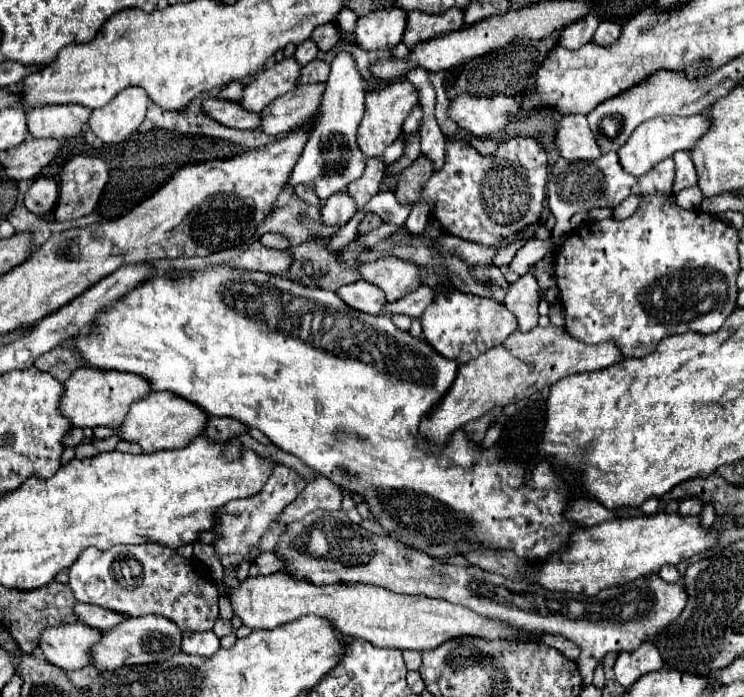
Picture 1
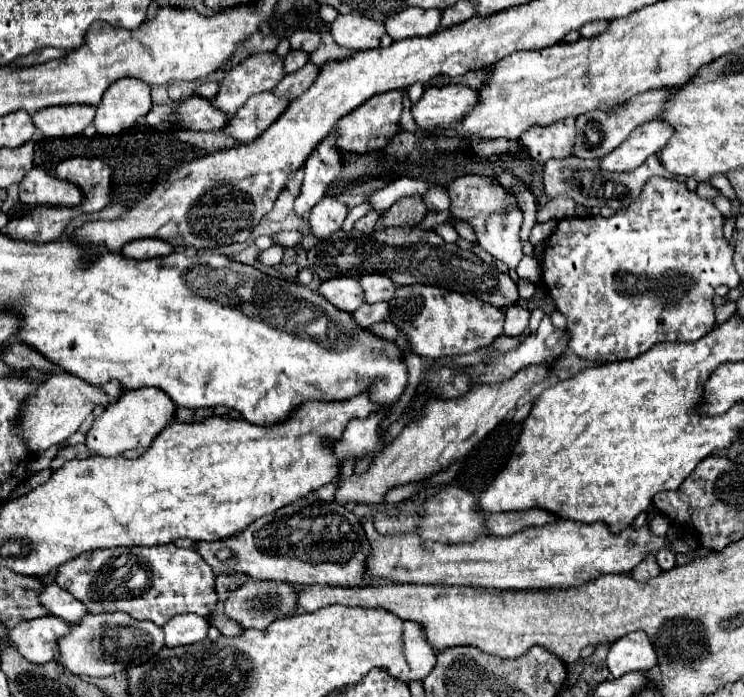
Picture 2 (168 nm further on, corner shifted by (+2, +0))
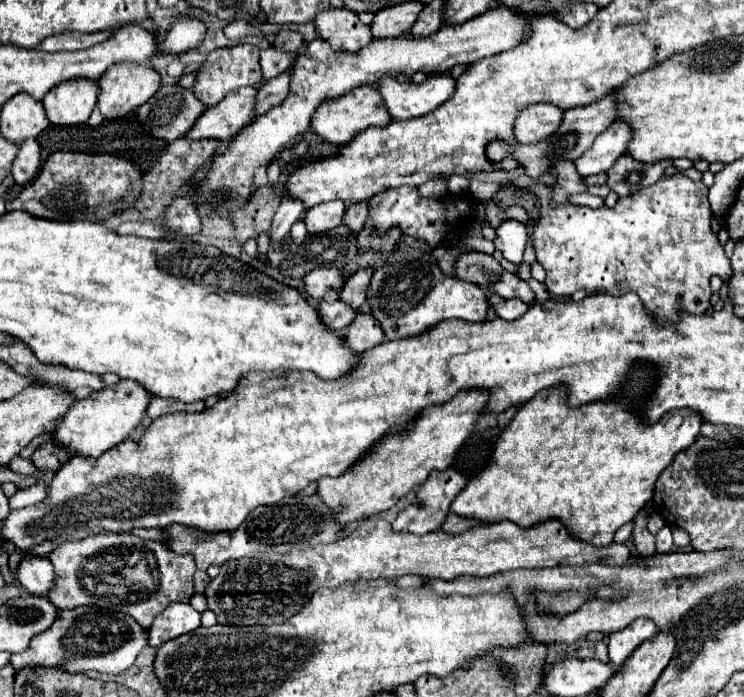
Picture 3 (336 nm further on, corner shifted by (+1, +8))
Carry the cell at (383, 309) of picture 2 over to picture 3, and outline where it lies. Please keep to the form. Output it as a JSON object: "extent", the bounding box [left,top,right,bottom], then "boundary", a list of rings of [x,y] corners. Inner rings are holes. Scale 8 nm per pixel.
{"extent":[317,301,359,331],"boundary":[[[319,301],[317,313],[319,313],[323,325],[327,325],[329,329],[335,329],[335,331],[345,329],[359,315],[359,311],[353,311],[349,305],[341,303],[341,301],[335,301],[335,303]]]}

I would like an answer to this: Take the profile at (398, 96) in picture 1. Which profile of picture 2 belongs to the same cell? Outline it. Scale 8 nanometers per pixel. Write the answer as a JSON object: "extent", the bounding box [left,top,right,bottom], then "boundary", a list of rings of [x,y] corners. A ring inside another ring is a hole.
{"extent":[334,89,404,153],"boundary":[[[402,89],[386,91],[386,93],[370,97],[358,109],[354,109],[346,117],[342,117],[342,121],[338,121],[334,127],[338,131],[338,147],[344,153],[376,153],[376,151],[382,151],[392,141],[392,137],[400,131],[402,99],[404,99]]]}

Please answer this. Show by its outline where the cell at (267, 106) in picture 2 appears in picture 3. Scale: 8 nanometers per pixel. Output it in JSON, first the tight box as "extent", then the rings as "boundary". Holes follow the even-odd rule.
{"extent":[187,87,255,141],"boundary":[[[255,87],[253,89],[235,89],[233,93],[229,93],[229,97],[225,97],[225,101],[219,101],[217,105],[207,107],[201,117],[195,121],[195,125],[187,131],[189,139],[219,139],[219,141],[227,141],[231,137],[235,137],[245,125],[249,125],[249,121],[255,117]]]}

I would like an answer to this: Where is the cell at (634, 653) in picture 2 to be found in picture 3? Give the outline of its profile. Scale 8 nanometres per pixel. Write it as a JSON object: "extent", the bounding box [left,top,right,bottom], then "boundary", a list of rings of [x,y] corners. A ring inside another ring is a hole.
{"extent":[609,617,657,665],"boundary":[[[645,617],[635,619],[625,629],[609,635],[609,659],[615,665],[621,665],[643,641],[651,639],[657,633],[657,625]]]}

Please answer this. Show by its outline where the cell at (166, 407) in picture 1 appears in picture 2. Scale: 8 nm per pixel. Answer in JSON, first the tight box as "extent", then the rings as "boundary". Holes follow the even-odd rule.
{"extent":[86,387,176,457],"boundary":[[[142,387],[126,391],[118,403],[110,405],[98,419],[94,419],[92,429],[86,433],[86,445],[92,453],[104,457],[116,457],[126,449],[150,447],[150,443],[170,425],[176,417],[176,405],[170,397],[156,387]]]}

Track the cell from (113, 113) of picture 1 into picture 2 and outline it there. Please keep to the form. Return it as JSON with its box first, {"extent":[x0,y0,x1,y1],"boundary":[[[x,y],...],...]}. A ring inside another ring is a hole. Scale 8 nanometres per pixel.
{"extent":[94,77,150,135],"boundary":[[[126,77],[124,81],[112,83],[108,93],[104,93],[96,107],[94,127],[100,135],[118,135],[136,125],[150,107],[150,87],[144,85],[144,81]]]}

